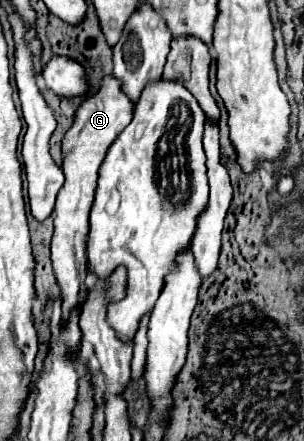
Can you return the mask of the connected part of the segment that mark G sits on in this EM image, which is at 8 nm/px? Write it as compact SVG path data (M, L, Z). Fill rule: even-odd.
M106 76L102 80L102 88L86 98L80 108L76 110L74 124L66 132L62 142L64 152L64 176L66 182L58 194L54 206L54 236L52 236L52 268L60 288L62 298L62 320L66 322L74 308L82 310L88 298L88 266L86 266L86 240L90 232L90 208L96 198L98 186L98 170L106 158L110 144L118 138L118 134L130 124L134 106L122 94L120 84L114 76Z

